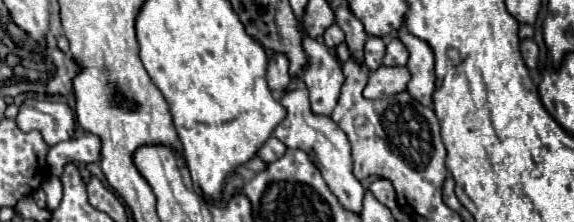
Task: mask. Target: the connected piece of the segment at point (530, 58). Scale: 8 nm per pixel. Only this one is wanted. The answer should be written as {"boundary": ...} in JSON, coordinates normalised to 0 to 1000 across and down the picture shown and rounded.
{"boundary":[[[908,180],[908,252],[915,270],[915,297],[922,315],[936,315],[936,261],[939,261],[939,216],[929,180]]]}

